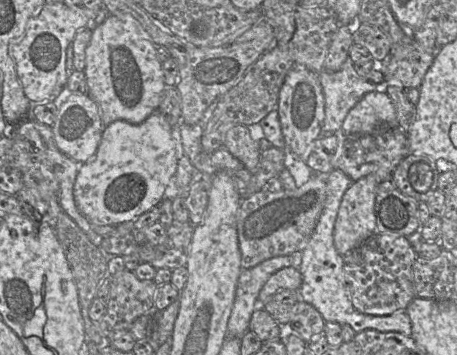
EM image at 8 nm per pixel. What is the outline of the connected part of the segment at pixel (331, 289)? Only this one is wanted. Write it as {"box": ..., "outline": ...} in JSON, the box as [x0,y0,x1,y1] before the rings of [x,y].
{"box":[298,170,412,336],"outline":[[[333,170],[327,174],[325,181],[327,186],[326,199],[322,213],[319,216],[313,233],[301,251],[299,272],[302,276],[302,281],[298,289],[300,299],[315,307],[325,322],[336,322],[340,325],[348,324],[355,333],[366,329],[374,329],[380,332],[393,331],[405,336],[411,336],[412,325],[406,308],[384,316],[364,314],[354,308],[349,297],[343,272],[343,256],[337,252],[333,239],[335,221],[342,198],[353,181],[340,170]]]}

